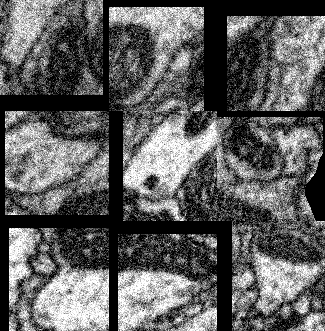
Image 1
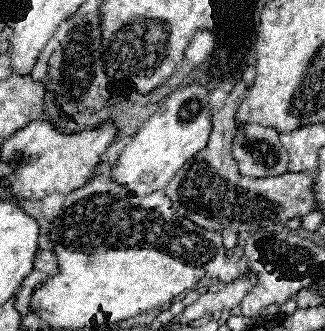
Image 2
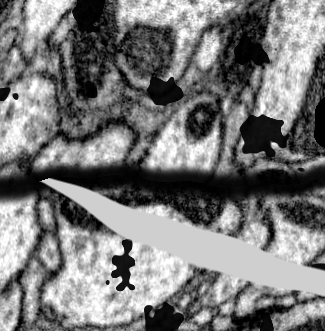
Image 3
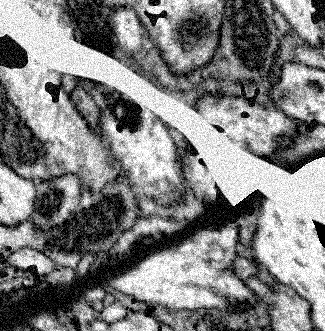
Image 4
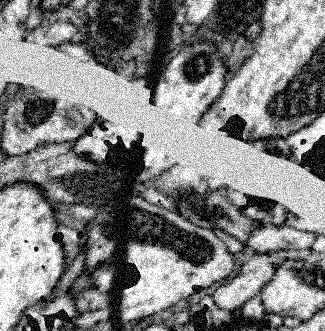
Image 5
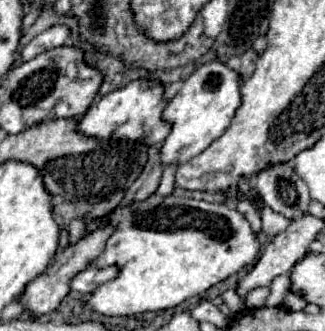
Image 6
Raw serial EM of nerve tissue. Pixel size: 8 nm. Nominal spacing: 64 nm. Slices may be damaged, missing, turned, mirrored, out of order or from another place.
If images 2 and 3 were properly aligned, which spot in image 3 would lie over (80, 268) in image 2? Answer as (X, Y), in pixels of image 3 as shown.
(75, 259)

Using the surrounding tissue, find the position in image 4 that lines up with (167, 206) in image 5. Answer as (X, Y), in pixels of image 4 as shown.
(129, 218)

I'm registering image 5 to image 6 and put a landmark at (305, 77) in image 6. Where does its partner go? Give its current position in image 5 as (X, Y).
(304, 61)

